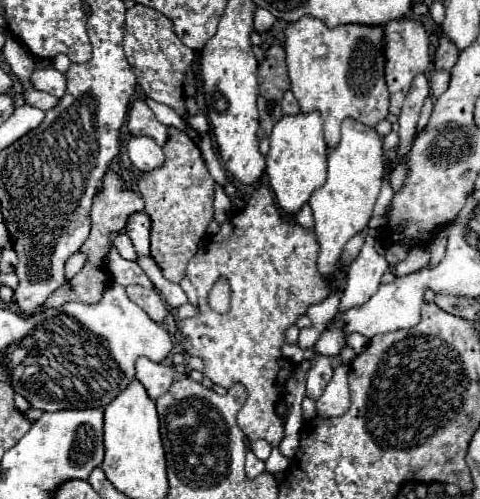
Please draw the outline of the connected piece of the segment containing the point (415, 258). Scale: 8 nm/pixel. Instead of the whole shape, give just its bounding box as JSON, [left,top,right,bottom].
[396,246,428,276]

